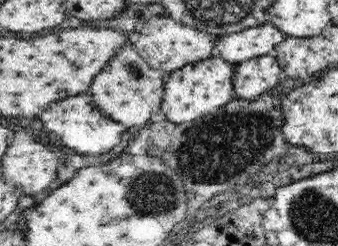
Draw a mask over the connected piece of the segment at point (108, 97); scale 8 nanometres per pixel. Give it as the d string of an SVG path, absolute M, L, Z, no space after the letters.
M131 45L121 50L123 52L117 52L113 62L107 66L107 72L103 72L99 80L95 80L91 94L95 96L99 108L103 108L105 116L111 116L113 120L131 128L147 124L151 116L161 110L165 82L161 78L161 72L149 68Z

